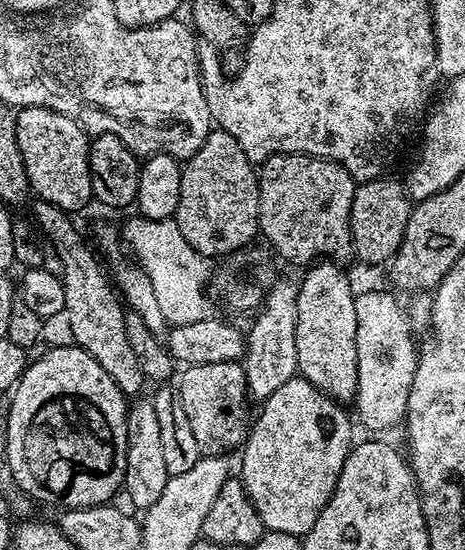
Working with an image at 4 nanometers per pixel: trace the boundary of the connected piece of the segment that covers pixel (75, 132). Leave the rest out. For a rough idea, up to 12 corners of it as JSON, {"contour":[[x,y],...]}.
{"contour":[[26,105],[16,134],[31,192],[65,211],[93,200],[90,137]]}

